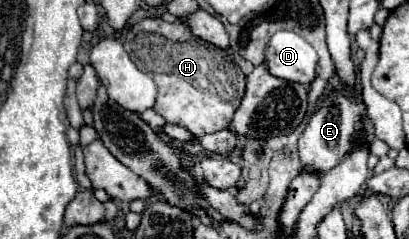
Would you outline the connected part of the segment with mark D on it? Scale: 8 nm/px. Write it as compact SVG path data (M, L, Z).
M278 31L266 47L266 65L274 77L310 85L316 77L314 47L292 31Z

